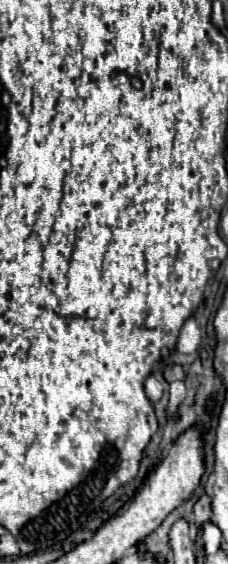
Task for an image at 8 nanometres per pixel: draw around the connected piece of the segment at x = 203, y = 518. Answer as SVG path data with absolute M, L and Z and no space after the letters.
M204 495L196 501L194 505L194 525L196 527L202 527L206 521L212 521L212 515L210 515L210 497Z

